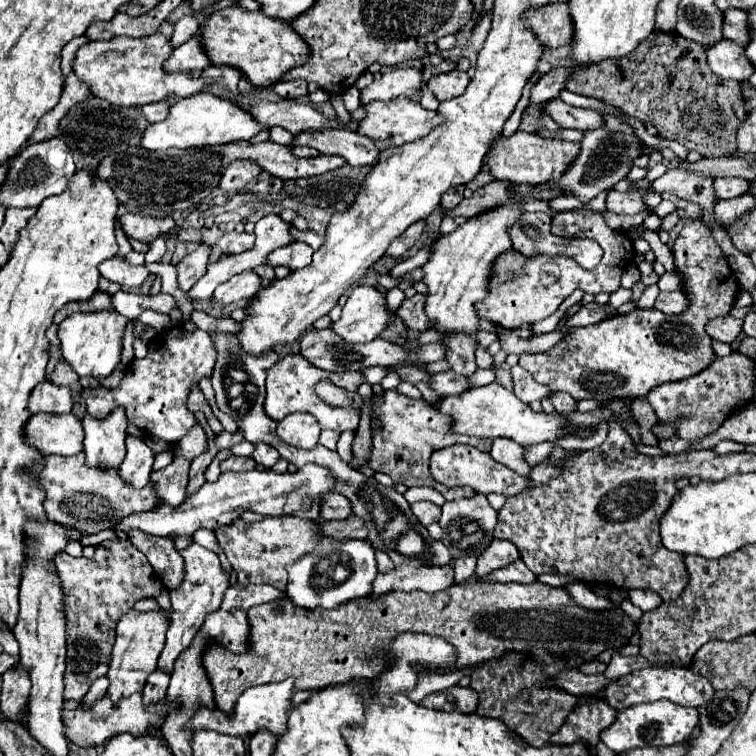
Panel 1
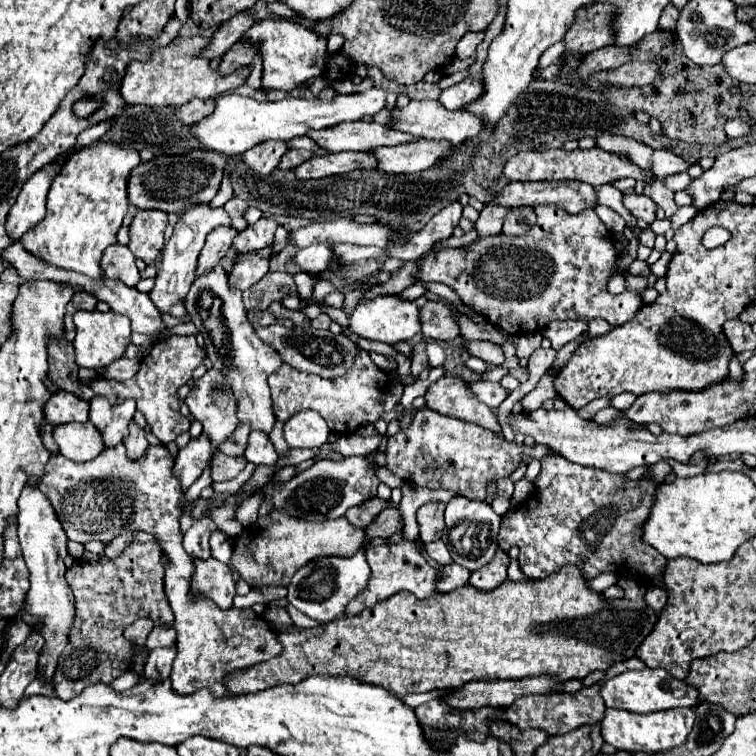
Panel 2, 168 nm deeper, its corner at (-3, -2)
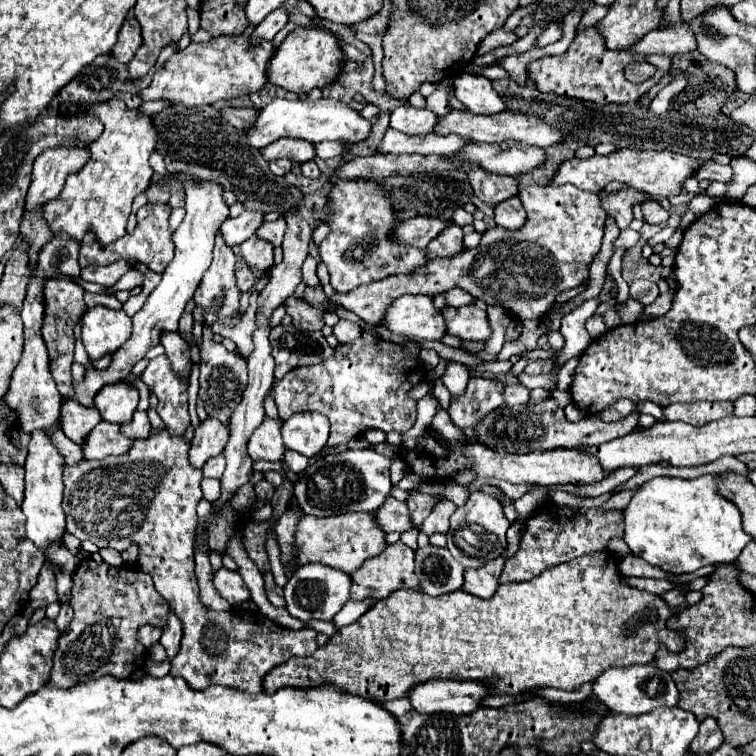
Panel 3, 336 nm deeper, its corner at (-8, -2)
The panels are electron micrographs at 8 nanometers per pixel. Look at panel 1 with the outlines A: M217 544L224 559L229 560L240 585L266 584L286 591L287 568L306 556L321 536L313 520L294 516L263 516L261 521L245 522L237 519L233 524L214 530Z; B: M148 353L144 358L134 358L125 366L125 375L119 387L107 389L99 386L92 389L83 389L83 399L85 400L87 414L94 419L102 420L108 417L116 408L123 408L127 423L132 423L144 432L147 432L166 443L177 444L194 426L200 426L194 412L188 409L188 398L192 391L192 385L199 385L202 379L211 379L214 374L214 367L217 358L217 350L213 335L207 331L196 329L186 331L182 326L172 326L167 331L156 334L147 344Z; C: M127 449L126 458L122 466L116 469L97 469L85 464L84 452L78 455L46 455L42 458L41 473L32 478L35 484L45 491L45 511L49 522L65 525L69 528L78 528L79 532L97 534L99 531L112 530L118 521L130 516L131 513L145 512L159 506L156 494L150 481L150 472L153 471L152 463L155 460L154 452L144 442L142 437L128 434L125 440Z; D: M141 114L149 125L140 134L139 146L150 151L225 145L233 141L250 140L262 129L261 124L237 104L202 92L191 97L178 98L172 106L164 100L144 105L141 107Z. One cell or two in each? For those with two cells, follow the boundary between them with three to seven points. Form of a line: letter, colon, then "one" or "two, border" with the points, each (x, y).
A: one
B: one
C: two, border (118, 470), (117, 473), (133, 488), (139, 489), (150, 484)
D: two, border (170, 105), (164, 119), (148, 123)

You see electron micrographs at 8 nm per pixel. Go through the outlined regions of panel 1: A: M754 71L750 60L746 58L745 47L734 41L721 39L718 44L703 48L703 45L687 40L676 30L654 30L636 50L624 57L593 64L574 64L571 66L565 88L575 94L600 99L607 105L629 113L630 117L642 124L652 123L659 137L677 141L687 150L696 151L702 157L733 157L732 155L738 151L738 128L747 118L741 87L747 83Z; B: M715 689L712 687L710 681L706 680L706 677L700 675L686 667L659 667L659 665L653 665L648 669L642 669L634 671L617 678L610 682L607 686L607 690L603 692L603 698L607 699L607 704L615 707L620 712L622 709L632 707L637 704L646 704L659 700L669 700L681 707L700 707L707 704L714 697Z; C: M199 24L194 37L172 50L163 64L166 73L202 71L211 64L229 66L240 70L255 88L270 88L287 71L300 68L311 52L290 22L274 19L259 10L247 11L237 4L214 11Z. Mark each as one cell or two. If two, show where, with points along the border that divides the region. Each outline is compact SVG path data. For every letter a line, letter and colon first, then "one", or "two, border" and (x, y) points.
A: two, border (705, 48), (706, 62), (712, 71), (723, 78), (738, 80), (742, 84)
B: one
C: two, border (197, 34), (200, 36), (201, 48), (211, 63)

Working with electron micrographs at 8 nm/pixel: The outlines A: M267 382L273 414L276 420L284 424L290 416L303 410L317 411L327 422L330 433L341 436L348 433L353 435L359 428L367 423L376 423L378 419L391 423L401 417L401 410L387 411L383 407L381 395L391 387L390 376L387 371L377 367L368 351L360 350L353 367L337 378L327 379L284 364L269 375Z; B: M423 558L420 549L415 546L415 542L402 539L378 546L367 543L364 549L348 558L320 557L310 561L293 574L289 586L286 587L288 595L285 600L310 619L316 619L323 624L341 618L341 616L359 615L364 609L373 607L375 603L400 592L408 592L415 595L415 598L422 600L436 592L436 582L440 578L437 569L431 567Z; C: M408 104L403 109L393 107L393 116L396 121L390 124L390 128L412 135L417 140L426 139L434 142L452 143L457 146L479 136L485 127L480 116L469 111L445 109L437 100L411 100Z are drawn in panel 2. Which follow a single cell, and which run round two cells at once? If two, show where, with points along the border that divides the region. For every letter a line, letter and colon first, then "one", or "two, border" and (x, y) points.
A: one
B: two, border (364, 549), (364, 559), (370, 573), (366, 585), (344, 607), (344, 615)
C: one

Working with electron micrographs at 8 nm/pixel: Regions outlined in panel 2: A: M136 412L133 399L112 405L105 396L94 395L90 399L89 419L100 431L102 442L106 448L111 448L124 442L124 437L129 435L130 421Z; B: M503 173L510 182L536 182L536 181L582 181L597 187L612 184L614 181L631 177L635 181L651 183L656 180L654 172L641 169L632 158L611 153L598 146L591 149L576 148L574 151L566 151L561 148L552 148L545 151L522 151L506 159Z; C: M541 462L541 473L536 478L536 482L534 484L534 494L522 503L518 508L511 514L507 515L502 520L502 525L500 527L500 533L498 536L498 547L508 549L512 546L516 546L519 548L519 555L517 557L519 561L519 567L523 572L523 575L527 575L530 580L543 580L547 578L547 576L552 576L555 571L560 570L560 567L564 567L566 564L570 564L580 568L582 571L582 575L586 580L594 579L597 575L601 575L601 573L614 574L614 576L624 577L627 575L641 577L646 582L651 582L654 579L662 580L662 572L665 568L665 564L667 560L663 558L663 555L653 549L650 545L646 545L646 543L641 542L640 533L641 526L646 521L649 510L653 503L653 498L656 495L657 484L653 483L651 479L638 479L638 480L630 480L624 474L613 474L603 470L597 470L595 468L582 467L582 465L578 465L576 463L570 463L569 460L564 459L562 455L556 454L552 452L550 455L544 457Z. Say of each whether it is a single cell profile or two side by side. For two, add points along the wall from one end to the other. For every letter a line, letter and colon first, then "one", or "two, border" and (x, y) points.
A: one
B: one
C: one

